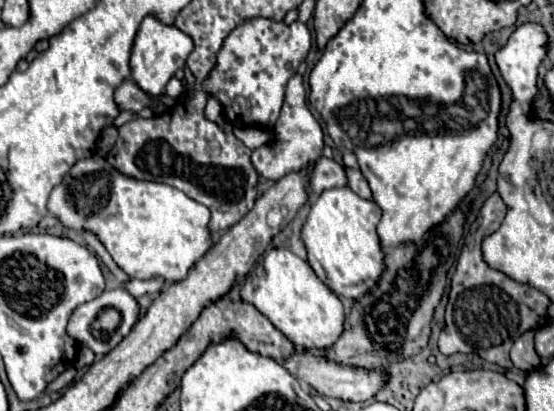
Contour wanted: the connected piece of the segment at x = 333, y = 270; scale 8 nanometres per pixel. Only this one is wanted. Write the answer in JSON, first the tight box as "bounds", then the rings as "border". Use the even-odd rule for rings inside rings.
{"bounds":[302,186,384,300],"border":[[[348,186],[324,190],[312,202],[302,226],[302,240],[308,250],[308,264],[320,276],[320,280],[324,280],[324,284],[328,284],[328,288],[332,288],[332,292],[336,292],[338,296],[356,300],[356,296],[364,296],[364,292],[368,292],[368,288],[376,284],[376,276],[380,276],[380,268],[384,268],[384,252],[376,236],[378,222],[378,204],[374,200],[356,196]]]}

